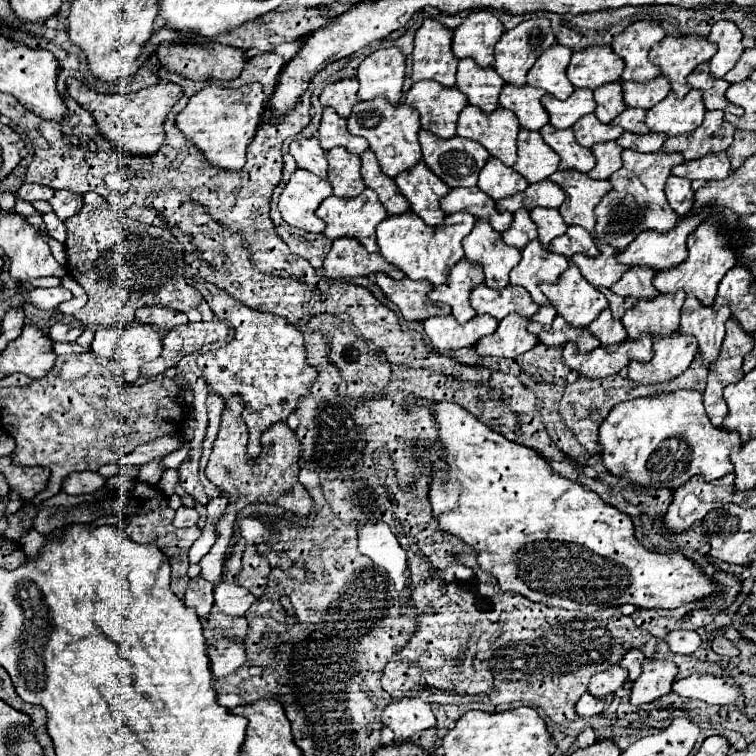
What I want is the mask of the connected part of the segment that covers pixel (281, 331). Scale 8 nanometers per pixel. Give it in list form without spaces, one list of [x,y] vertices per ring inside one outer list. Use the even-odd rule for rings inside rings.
[[[207,283],[207,289],[213,295],[213,313],[235,329],[235,337],[229,345],[203,353],[197,359],[197,365],[203,371],[207,387],[223,401],[229,401],[235,395],[243,399],[243,421],[249,429],[247,453],[251,459],[257,459],[261,455],[263,431],[275,423],[287,421],[287,417],[297,409],[297,403],[313,387],[317,371],[305,361],[307,351],[303,347],[301,331],[289,325],[283,317],[255,311],[215,285]]]

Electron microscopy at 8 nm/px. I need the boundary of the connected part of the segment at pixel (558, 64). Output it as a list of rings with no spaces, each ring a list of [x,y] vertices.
[[[553,45],[549,51],[543,51],[543,55],[527,73],[527,85],[545,89],[555,99],[567,99],[575,89],[565,75],[571,53],[573,51],[563,45]]]

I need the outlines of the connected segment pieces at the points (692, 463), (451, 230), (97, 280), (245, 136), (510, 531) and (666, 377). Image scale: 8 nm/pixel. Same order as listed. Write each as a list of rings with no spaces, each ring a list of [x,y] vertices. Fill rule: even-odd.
[[[681,389],[675,393],[661,393],[653,397],[641,397],[641,399],[619,403],[617,407],[613,407],[605,423],[601,423],[599,427],[599,445],[603,449],[601,451],[603,465],[611,475],[623,477],[641,487],[649,487],[649,489],[667,487],[671,491],[681,487],[693,475],[703,475],[707,481],[713,481],[731,473],[733,463],[729,455],[731,451],[741,449],[741,441],[735,431],[721,431],[711,425],[703,409],[703,395],[691,389]]]
[[[411,211],[407,215],[393,215],[393,217],[383,219],[377,225],[379,253],[383,255],[385,261],[397,265],[409,279],[413,281],[427,279],[433,285],[441,285],[447,281],[453,265],[465,257],[461,241],[463,237],[471,233],[473,225],[475,225],[475,217],[469,213],[447,215],[439,227],[425,225],[423,219],[419,219]]]
[[[91,191],[83,195],[81,211],[73,215],[69,221],[65,221],[65,227],[67,227],[65,247],[67,247],[67,257],[69,257],[67,273],[89,295],[87,305],[75,313],[75,317],[83,325],[127,329],[135,321],[135,311],[147,305],[165,307],[165,309],[173,309],[181,313],[201,305],[203,295],[195,287],[187,285],[183,279],[183,245],[167,229],[133,221],[117,207],[111,207],[101,195],[91,193]]]
[[[249,83],[249,101],[239,89],[207,85],[193,95],[187,107],[177,115],[177,129],[203,153],[205,161],[223,171],[241,171],[245,165],[247,147],[251,145],[255,131],[265,109],[265,95],[259,83]]]
[[[423,401],[423,405],[431,411],[435,423],[439,427],[437,443],[443,447],[445,463],[447,463],[445,469],[435,469],[431,463],[425,463],[425,467],[431,469],[431,475],[433,475],[433,479],[429,483],[429,501],[431,501],[433,517],[437,519],[441,531],[447,531],[447,533],[463,539],[477,553],[477,565],[483,571],[491,573],[497,579],[497,583],[501,583],[501,591],[519,593],[519,595],[523,595],[531,601],[543,603],[547,607],[559,607],[559,609],[569,609],[569,611],[585,611],[585,613],[591,613],[591,611],[597,611],[597,609],[607,609],[607,607],[617,607],[617,605],[625,605],[625,603],[631,603],[631,605],[643,607],[643,609],[675,609],[683,603],[703,599],[703,597],[707,597],[715,591],[715,585],[703,575],[703,571],[695,563],[685,559],[681,553],[651,553],[651,551],[643,549],[635,539],[633,521],[631,521],[629,515],[625,515],[625,513],[617,511],[615,507],[603,503],[603,499],[597,493],[585,489],[583,485],[561,477],[557,471],[553,471],[549,467],[549,463],[541,455],[537,455],[537,451],[505,439],[501,433],[495,433],[493,429],[485,427],[475,415],[471,415],[469,411],[465,411],[461,405],[457,405],[453,401],[441,401],[441,403]]]
[[[675,333],[667,339],[653,339],[653,359],[649,363],[629,363],[627,367],[627,379],[637,383],[637,385],[655,385],[655,383],[665,383],[671,381],[675,377],[679,377],[693,361],[693,357],[697,355],[697,341],[691,335],[681,335]]]

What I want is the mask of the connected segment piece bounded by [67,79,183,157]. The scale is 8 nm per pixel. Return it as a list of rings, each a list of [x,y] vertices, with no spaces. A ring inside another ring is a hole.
[[[69,79],[67,81],[67,93],[85,109],[95,121],[95,127],[101,137],[115,141],[121,145],[131,157],[149,157],[159,151],[161,143],[165,141],[163,133],[163,121],[171,107],[181,99],[183,89],[169,81],[159,81],[153,87],[141,89],[137,93],[129,95],[101,95],[91,89],[87,89],[81,81]]]

